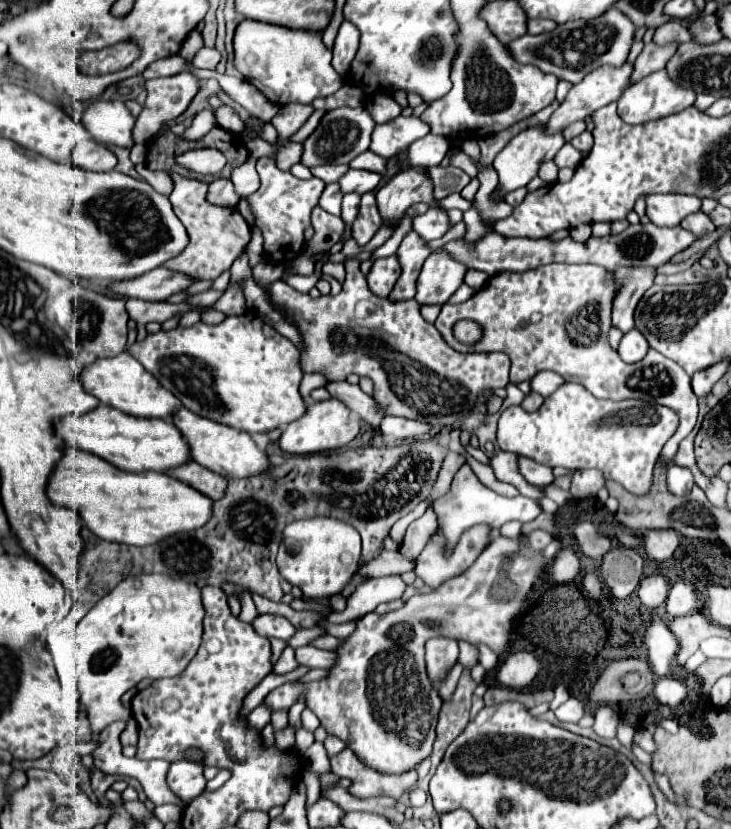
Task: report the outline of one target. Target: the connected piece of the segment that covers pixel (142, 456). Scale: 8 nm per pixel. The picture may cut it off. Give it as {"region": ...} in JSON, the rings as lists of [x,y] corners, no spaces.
{"region":[[[99,405],[83,415],[67,415],[55,421],[55,435],[61,435],[69,447],[93,453],[125,471],[167,471],[187,463],[189,447],[171,421],[131,417],[119,409]]]}

